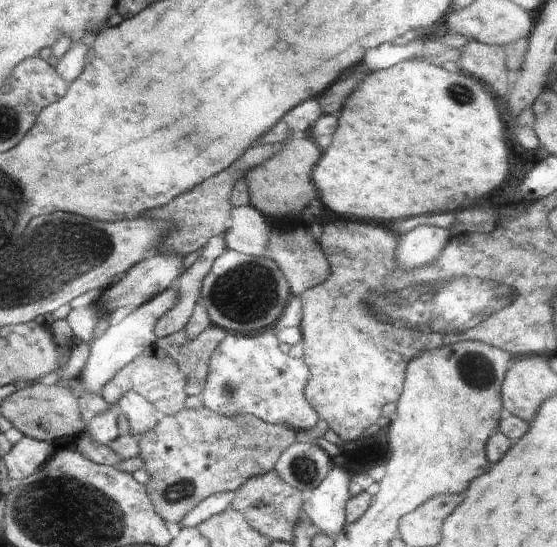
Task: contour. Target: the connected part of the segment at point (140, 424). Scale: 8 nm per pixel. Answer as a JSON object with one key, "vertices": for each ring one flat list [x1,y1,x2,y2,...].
{"vertices":[[129,390,117,402,119,412,129,420,131,435,141,435,149,432,160,417,158,411,145,398]]}

